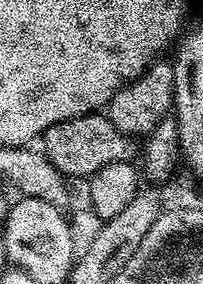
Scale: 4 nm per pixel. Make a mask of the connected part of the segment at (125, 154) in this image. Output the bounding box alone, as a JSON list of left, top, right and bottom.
[40,112,140,179]

